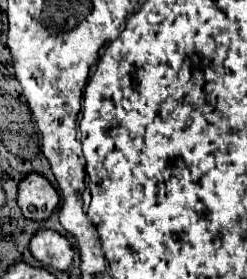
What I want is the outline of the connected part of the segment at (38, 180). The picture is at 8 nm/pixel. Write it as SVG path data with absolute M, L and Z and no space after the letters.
M28 172L18 184L18 206L26 218L46 220L58 204L54 186L36 172Z

